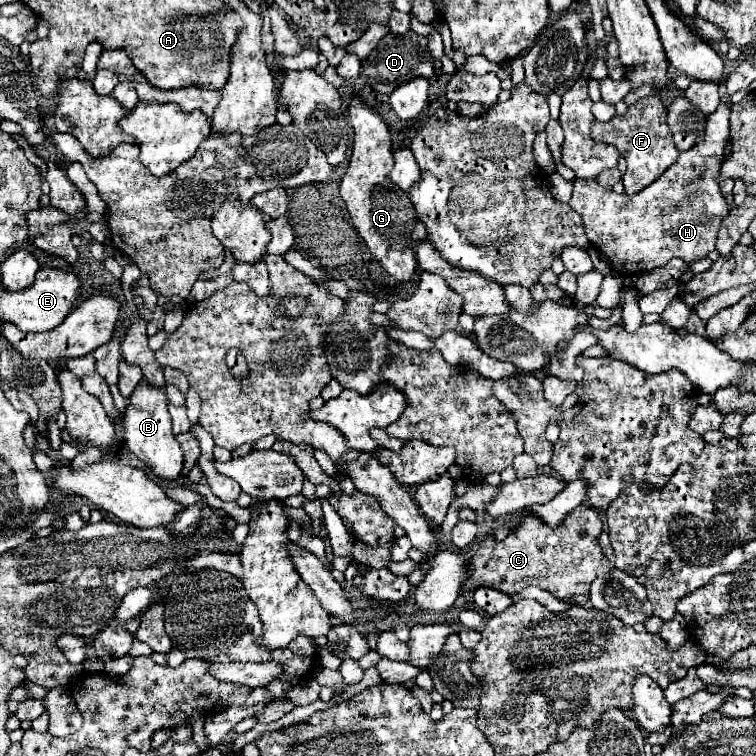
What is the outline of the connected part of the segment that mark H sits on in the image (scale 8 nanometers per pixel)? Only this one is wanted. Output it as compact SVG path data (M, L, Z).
M719 104L707 118L705 138L701 138L693 150L683 152L679 160L641 194L617 194L597 180L577 178L573 182L569 206L583 216L589 242L611 260L613 270L621 274L641 274L667 264L671 258L685 262L705 258L715 248L719 224L725 214L729 214L717 182L729 138L729 112L729 104Z

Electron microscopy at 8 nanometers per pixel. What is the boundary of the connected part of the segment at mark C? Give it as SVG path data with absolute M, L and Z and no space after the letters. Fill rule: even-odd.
M581 504L561 526L545 526L541 518L521 518L503 540L495 540L493 532L489 532L477 542L477 550L469 562L469 576L461 586L461 596L473 594L479 586L495 588L505 594L517 594L525 586L539 586L557 598L585 604L589 600L591 582L611 572L597 542L601 530L601 514Z

